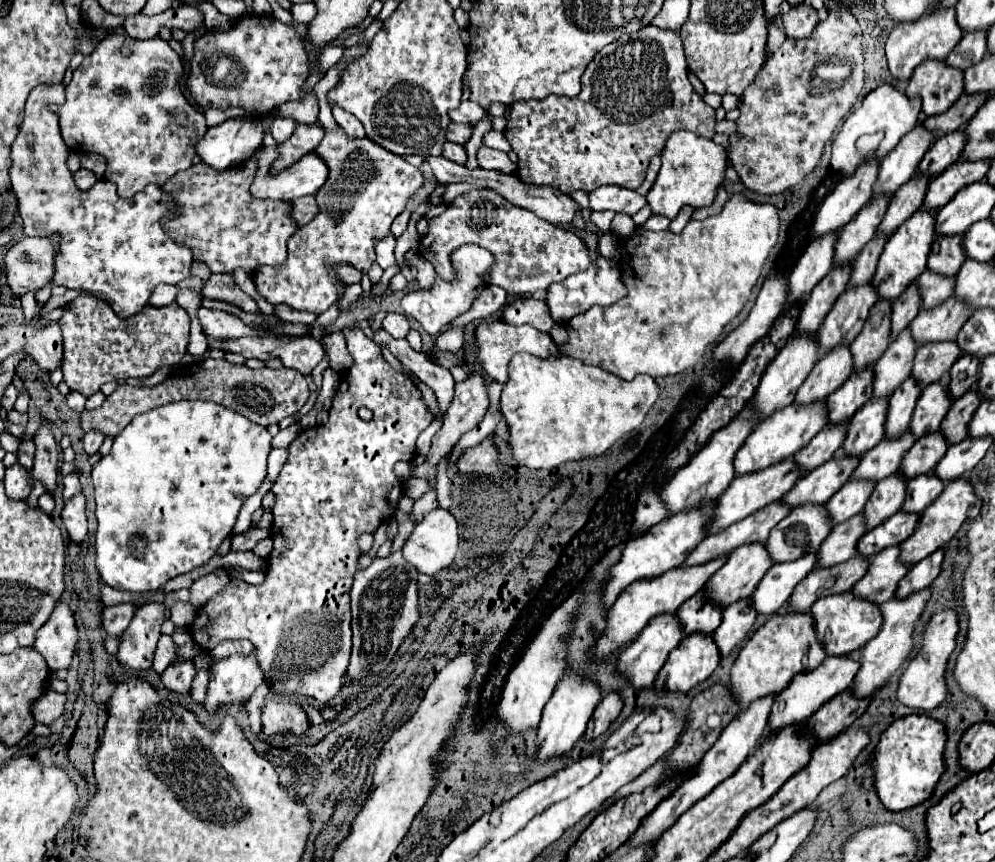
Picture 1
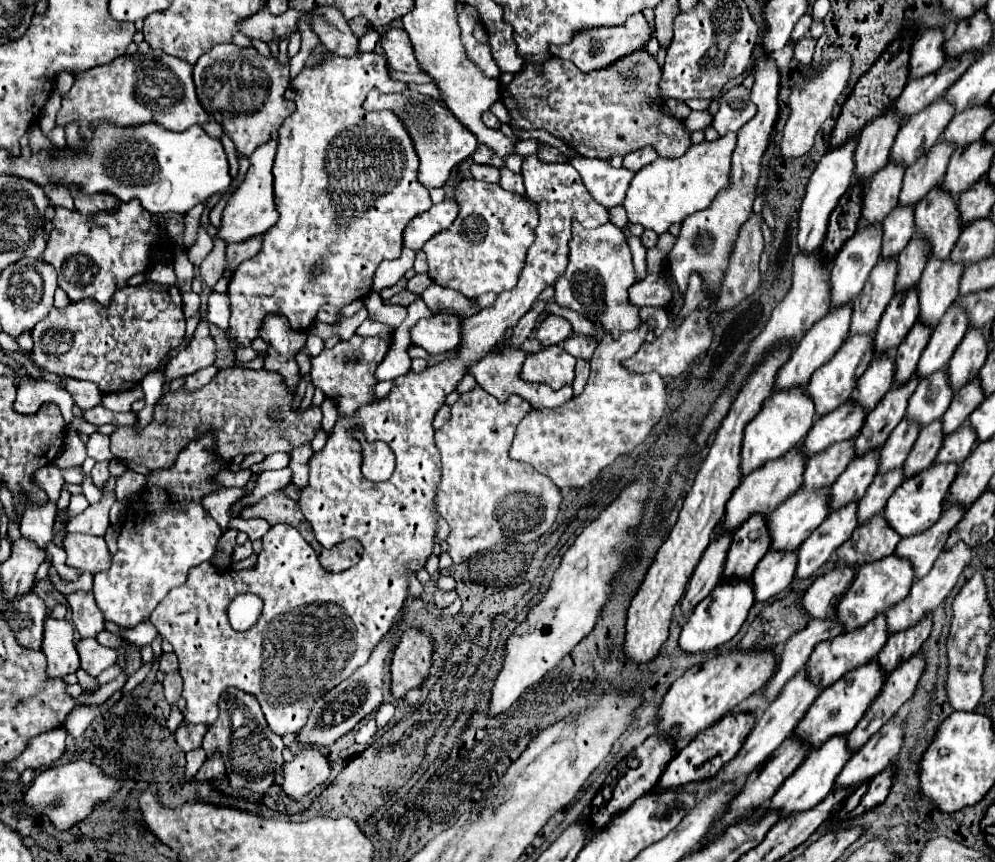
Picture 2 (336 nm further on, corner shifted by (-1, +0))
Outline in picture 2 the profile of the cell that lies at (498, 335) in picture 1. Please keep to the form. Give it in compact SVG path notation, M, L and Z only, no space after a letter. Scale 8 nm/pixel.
M550 346L542 348L536 354L528 354L520 370L520 376L522 380L544 382L552 390L558 390L574 380L574 366L576 358L566 354L562 346Z

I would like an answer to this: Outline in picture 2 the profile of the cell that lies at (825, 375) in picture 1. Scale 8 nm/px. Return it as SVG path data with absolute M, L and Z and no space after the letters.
M880 260L874 270L870 272L870 278L862 290L862 296L858 296L852 304L852 322L850 322L850 336L856 334L870 334L874 328L878 328L878 322L894 298L894 276L896 276L896 260Z

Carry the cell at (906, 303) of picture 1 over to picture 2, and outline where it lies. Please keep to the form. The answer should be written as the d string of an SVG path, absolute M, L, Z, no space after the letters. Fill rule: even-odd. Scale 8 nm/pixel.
M934 188L926 198L922 198L914 208L914 224L916 234L920 234L930 244L930 256L938 260L946 260L960 236L960 214L956 208L956 200L946 192L938 192ZM946 236L950 246L946 250Z

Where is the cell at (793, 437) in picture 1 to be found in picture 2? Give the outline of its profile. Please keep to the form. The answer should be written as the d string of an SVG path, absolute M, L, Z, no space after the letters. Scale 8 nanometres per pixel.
M848 336L842 348L834 354L834 358L826 366L818 368L818 372L814 372L810 384L806 386L806 392L816 408L816 416L826 416L836 408L840 408L842 404L846 404L858 378L866 372L870 362L872 362L872 336Z

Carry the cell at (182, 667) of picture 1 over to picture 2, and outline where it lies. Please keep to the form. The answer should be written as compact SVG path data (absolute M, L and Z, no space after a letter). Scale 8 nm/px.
M182 722L174 734L176 734L176 742L182 746L182 750L188 752L188 750L194 750L194 748L200 746L204 732L206 732L204 724L186 724L186 722Z

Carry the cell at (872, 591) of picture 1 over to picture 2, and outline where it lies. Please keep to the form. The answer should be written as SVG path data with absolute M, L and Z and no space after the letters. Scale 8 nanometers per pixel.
M958 506L944 510L940 520L932 528L928 528L922 534L916 534L916 536L902 538L898 542L894 554L900 558L906 558L906 560L912 560L916 578L924 578L930 572L934 560L940 556L950 530L960 522L962 516L964 516L964 510Z

